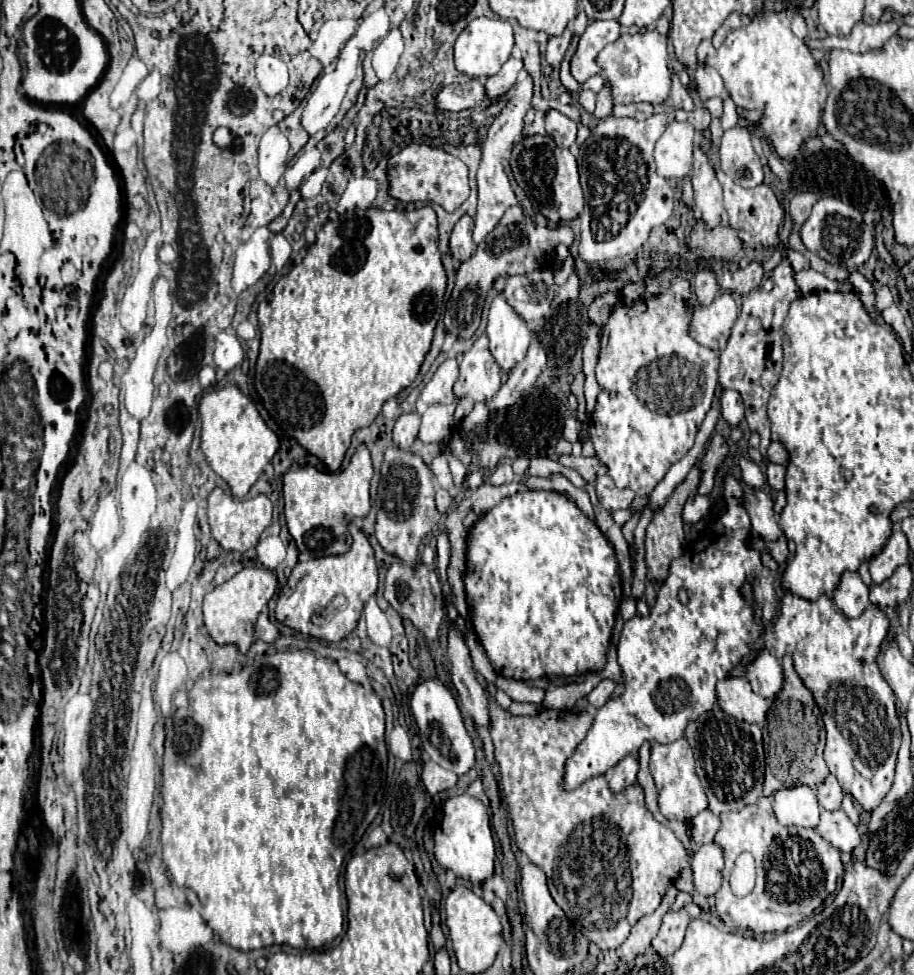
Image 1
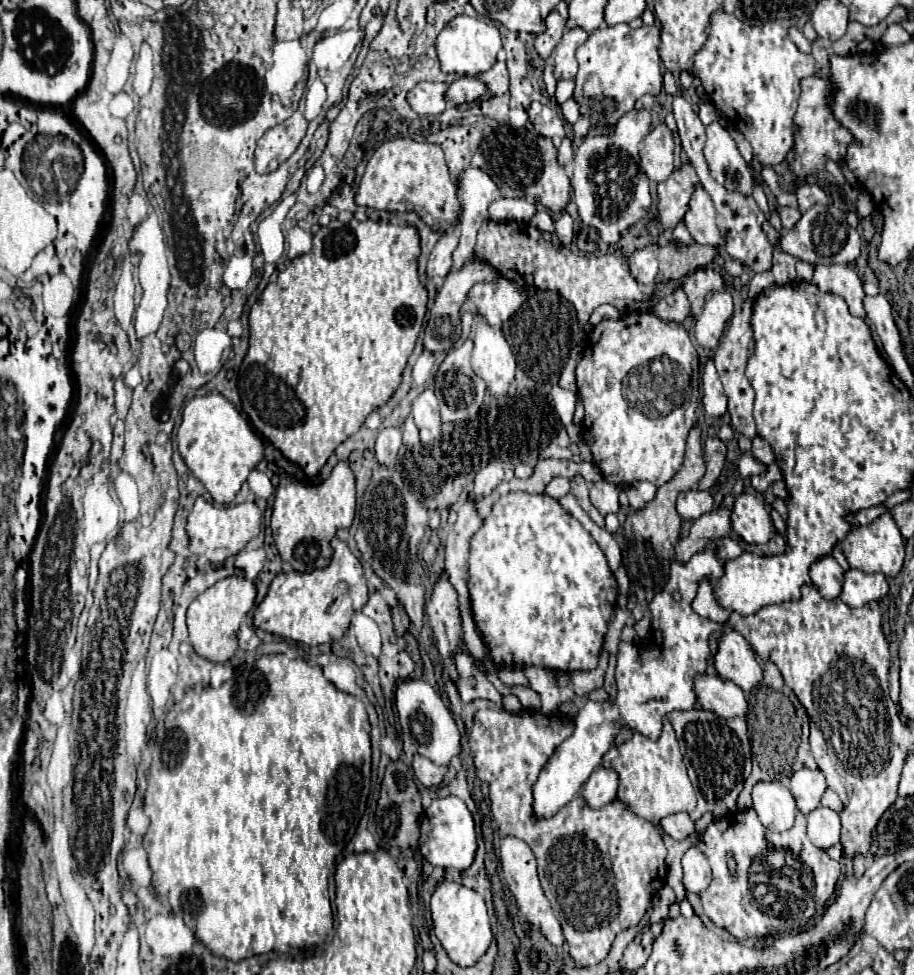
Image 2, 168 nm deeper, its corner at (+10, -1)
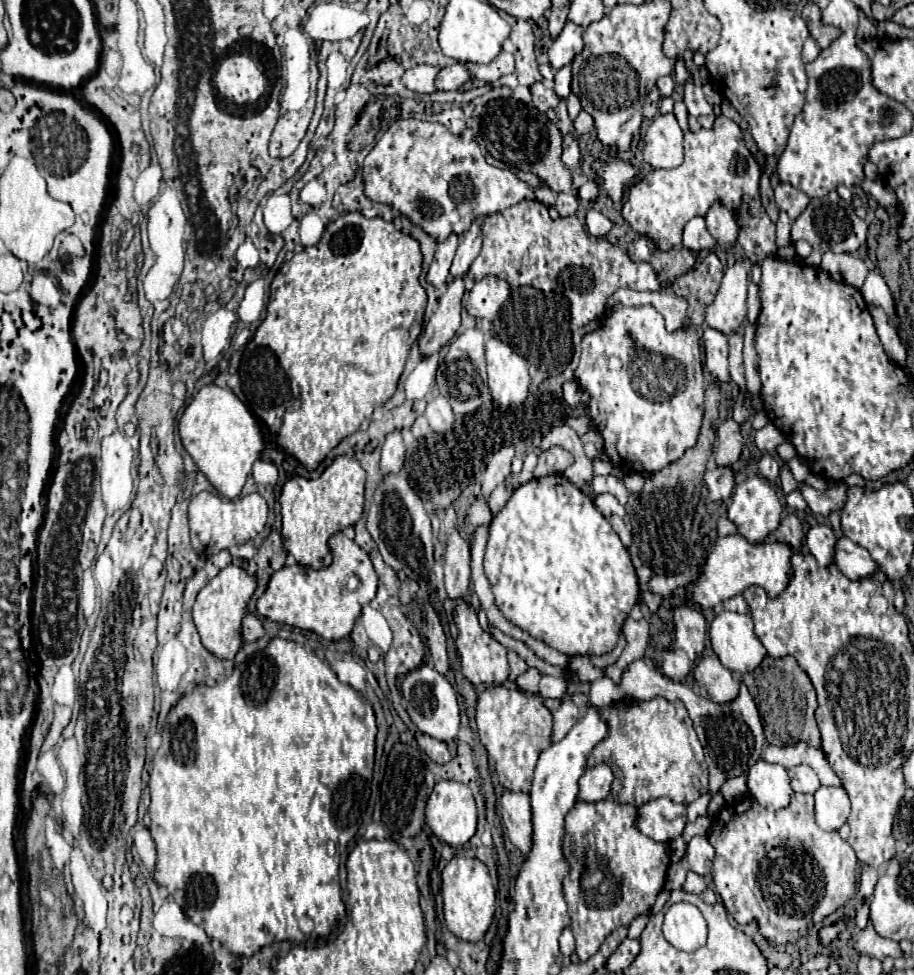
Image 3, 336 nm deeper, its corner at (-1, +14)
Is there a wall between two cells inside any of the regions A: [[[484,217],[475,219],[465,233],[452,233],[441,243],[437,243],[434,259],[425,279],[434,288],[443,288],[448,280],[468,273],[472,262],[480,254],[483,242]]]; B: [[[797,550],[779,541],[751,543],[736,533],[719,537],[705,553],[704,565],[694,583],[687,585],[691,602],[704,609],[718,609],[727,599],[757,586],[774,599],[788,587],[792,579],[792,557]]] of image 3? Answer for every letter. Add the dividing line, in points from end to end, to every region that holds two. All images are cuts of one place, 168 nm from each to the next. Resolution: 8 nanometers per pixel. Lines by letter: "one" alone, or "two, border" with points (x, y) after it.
A: two, border (459, 236), (449, 268), (450, 277)
B: one

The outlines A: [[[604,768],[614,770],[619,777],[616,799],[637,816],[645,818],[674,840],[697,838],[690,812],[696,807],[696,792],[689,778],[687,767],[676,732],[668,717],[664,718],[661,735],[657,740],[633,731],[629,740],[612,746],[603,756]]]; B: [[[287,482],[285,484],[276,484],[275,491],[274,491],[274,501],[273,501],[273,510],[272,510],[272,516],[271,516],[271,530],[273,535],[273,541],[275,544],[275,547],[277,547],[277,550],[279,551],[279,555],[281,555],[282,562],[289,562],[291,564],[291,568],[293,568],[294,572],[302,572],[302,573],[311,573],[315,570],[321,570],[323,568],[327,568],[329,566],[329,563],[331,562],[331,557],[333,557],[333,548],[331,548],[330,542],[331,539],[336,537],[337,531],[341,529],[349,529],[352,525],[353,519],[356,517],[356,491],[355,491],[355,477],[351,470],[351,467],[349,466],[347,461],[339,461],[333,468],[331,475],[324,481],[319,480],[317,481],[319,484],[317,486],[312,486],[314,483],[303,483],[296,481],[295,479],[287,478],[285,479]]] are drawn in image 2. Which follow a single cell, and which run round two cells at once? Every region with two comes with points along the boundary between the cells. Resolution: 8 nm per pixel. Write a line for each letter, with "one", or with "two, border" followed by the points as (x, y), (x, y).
A: two, border (689, 813), (678, 811), (666, 815), (655, 824)
B: one

